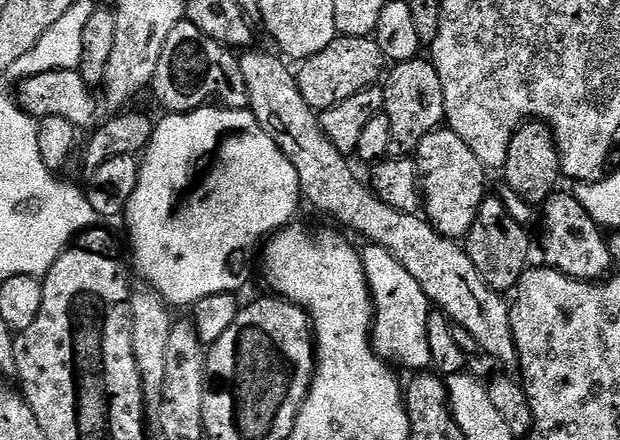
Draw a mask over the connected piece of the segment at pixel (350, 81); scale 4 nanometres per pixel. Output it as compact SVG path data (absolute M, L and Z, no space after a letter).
M338 35L331 46L327 46L327 50L319 50L319 54L300 61L298 68L301 69L296 69L295 75L299 94L303 94L303 98L315 110L324 110L346 102L352 95L376 85L386 71L387 61L376 39Z

